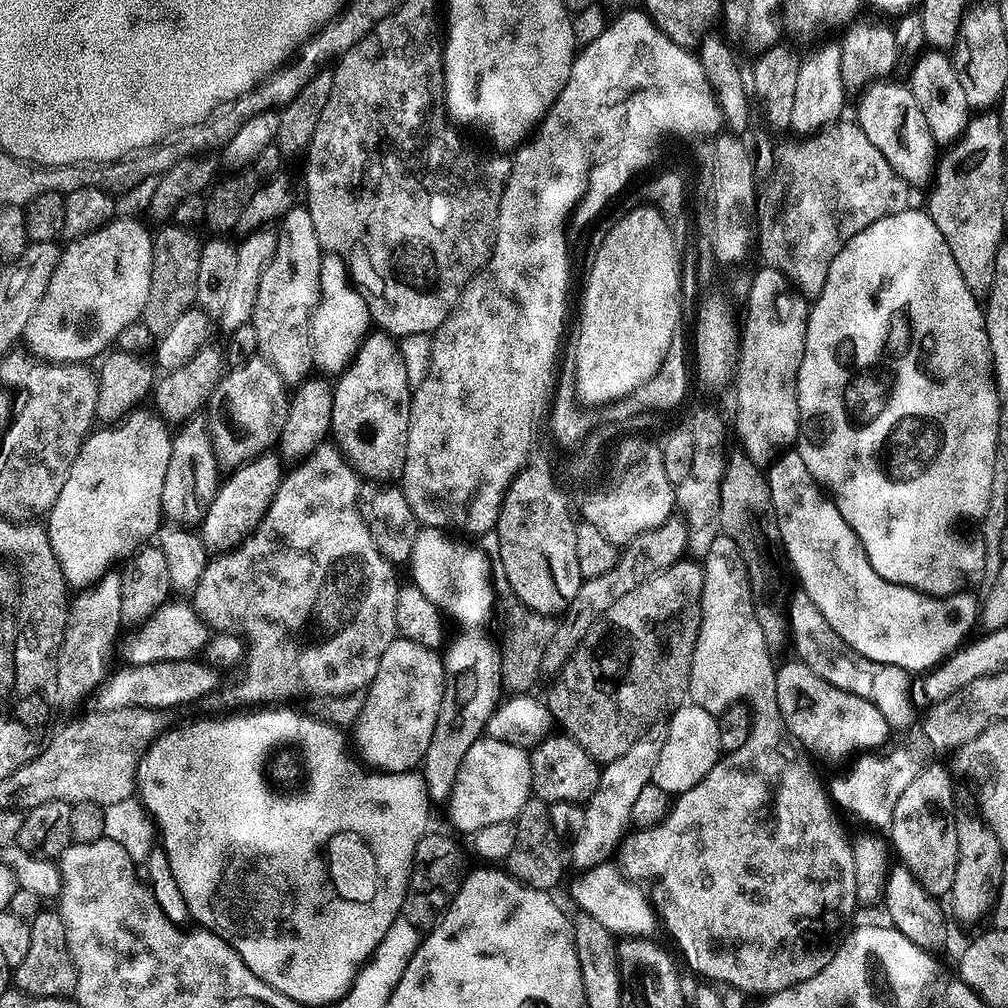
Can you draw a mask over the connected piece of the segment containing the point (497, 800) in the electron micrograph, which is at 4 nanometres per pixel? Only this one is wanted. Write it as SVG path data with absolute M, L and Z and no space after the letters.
M485 734L474 742L474 746L470 746L470 750L466 750L466 758L462 758L458 776L446 796L448 816L458 831L471 834L494 822L515 821L518 810L526 806L531 796L528 752Z

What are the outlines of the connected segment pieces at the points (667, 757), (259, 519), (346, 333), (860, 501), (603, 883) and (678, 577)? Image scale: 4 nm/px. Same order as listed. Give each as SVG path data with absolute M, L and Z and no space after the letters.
M684 702L667 717L666 727L668 733L662 742L658 762L654 762L652 783L662 786L662 790L666 790L669 794L679 794L690 790L690 786L698 786L698 782L702 782L702 778L706 778L706 774L710 774L710 770L720 761L722 753L718 738L719 719L713 713L702 710L702 706Z
M262 454L242 464L221 483L210 503L213 512L202 526L202 532L213 539L220 550L239 547L259 528L268 515L268 508L271 507L272 500L275 499L276 492L286 475L286 468L280 465L281 457L272 455L276 454Z
M335 254L325 255L320 271L320 304L316 312L316 365L319 371L335 374L347 371L373 324L372 308L365 293L350 279L347 263Z
M910 206L904 212L882 218L878 222L866 226L866 230L854 234L854 238L850 238L850 242L846 242L846 246L842 246L842 250L838 250L834 262L830 262L830 270L826 274L826 282L822 286L822 294L818 294L811 301L808 309L806 346L802 354L802 366L796 375L796 397L798 398L798 410L800 411L800 429L796 435L794 451L802 458L802 462L806 462L806 470L810 470L810 474L816 479L816 483L824 489L827 495L832 497L833 502L836 503L838 514L842 514L842 518L846 518L850 530L854 530L854 534L860 539L860 545L870 562L870 566L874 566L874 570L879 576L886 578L892 584L906 584L908 587L917 588L918 591L925 594L939 597L948 596L954 592L963 592L969 587L968 583L971 580L981 579L984 576L984 544L982 537L978 534L960 536L960 532L966 531L968 524L975 525L979 522L984 513L986 513L986 506L989 505L990 482L993 481L994 446L998 433L998 394L995 390L995 378L992 376L991 352L987 342L986 326L984 325L984 308L981 301L966 286L966 282L962 282L962 270L958 270L958 262L954 262L954 254L950 254L950 246L946 246L946 238L942 238L942 230L938 230L938 226L934 226L934 222L928 217L927 211L920 209L919 212L916 206Z
M605 862L585 868L577 876L580 877L572 884L572 900L577 904L575 907L602 922L606 930L620 938L648 938L658 928L656 910L645 889L643 892L639 883L629 880L615 863Z
M681 558L669 568L655 572L646 582L634 586L630 594L622 594L622 598L590 626L578 650L574 650L564 669L551 681L552 689L546 695L546 703L553 721L561 724L564 727L561 729L573 736L578 746L601 765L622 758L643 732L685 699L690 662L700 629L703 581L704 569L692 558Z

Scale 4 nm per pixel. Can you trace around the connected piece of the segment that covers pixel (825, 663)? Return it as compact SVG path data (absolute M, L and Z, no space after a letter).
M797 591L792 600L792 606L786 611L786 619L790 629L790 648L796 651L795 659L801 664L810 666L818 678L826 678L830 686L838 686L838 690L846 690L850 694L858 694L858 698L866 698L866 702L874 702L886 718L889 729L908 728L915 718L912 709L912 680L906 670L893 664L873 664L859 656L849 648L838 634L834 634L834 626L822 618L822 610L810 602L803 592Z

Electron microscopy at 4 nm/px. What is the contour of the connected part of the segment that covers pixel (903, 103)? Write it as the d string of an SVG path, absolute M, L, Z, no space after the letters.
M877 82L865 88L859 95L860 106L855 119L860 129L870 138L870 143L880 151L882 158L894 166L894 170L913 189L927 189L933 183L938 163L938 146L926 126L926 118L914 99L907 83Z

